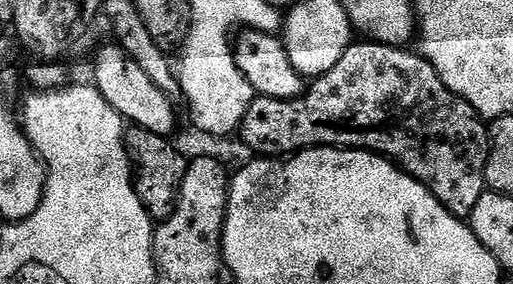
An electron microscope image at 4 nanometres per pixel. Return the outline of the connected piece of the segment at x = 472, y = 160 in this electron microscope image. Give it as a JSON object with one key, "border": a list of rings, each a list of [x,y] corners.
{"border":[[[370,40],[352,41],[345,56],[341,56],[327,74],[314,79],[298,98],[252,98],[237,131],[238,137],[243,137],[252,155],[264,158],[290,156],[300,150],[320,146],[370,150],[373,154],[390,158],[418,182],[427,185],[435,199],[456,218],[470,219],[477,200],[481,200],[488,189],[488,127],[464,98],[458,98],[445,85],[441,76],[437,76],[433,64],[422,53],[410,54],[409,51],[397,46],[382,46]]]}

